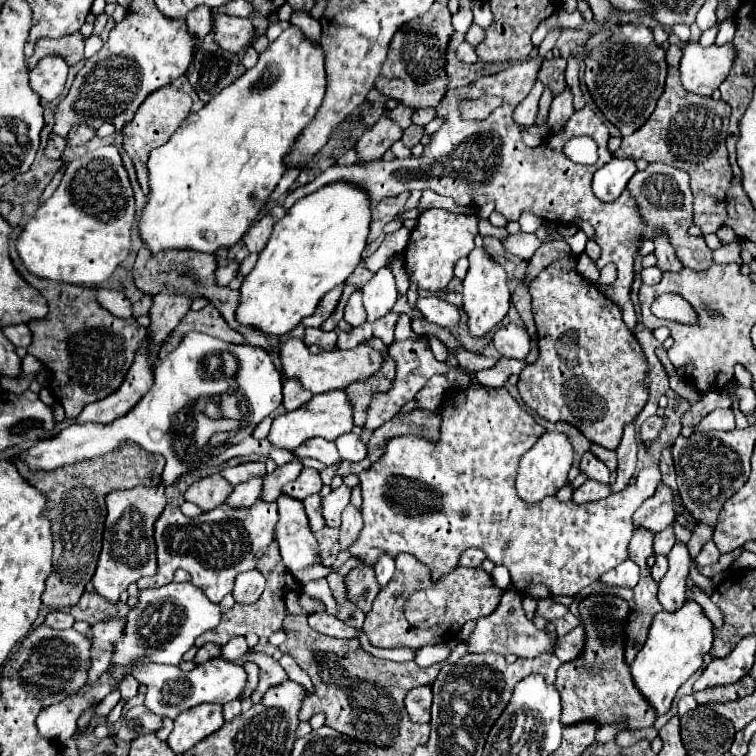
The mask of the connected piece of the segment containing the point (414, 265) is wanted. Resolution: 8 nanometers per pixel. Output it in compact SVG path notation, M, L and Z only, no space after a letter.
M427 209L419 215L417 227L411 231L409 243L403 251L403 263L409 279L417 283L421 291L437 293L445 291L451 283L453 267L461 257L467 257L467 253L475 247L473 239L479 233L477 231L477 217L475 215L457 215L445 209Z

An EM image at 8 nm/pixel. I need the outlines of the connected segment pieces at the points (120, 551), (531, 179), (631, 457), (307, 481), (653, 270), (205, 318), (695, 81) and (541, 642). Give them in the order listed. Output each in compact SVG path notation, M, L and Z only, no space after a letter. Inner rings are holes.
M133 487L129 491L111 491L107 495L107 521L103 535L103 549L97 561L95 575L91 579L93 589L111 603L119 601L119 595L127 591L139 577L153 575L157 571L153 523L161 515L165 501L165 487Z
M559 29L551 31L538 47L539 55L536 58L515 63L509 69L499 71L497 75L481 77L469 87L449 89L447 95L437 105L437 113L443 113L447 121L439 131L431 135L421 157L391 159L391 161L381 159L381 161L367 161L363 165L351 165L351 167L329 167L311 183L291 191L289 197L285 199L285 209L289 209L303 195L317 191L325 183L331 183L337 179L349 179L363 185L369 191L373 207L383 197L393 197L413 189L421 189L421 191L433 189L439 195L455 199L455 203L463 207L479 207L487 201L493 201L495 211L501 213L507 221L517 221L523 211L531 211L533 215L545 219L547 223L573 223L573 219L579 217L591 223L591 227L595 229L595 241L601 247L601 259L597 259L597 267L601 269L609 261L617 265L617 279L605 285L603 293L605 297L615 301L615 305L623 313L623 321L627 329L635 333L637 313L631 301L631 285L635 279L633 261L643 241L645 219L637 209L637 201L633 201L629 193L621 195L615 203L603 203L603 201L597 201L597 197L593 197L593 189L591 189L593 173L613 159L613 153L607 149L609 129L589 107L583 107L581 111L574 112L563 127L563 131L551 133L543 141L543 147L529 149L523 145L517 131L517 123L513 121L515 107L529 95L545 54L556 46L559 35ZM483 95L501 97L503 105L483 121L465 121L459 111L459 101L479 99ZM583 135L593 137L599 145L599 161L595 165L573 163L563 153L563 145L569 139Z
M633 419L625 431L623 431L623 439L617 447L617 459L619 459L619 469L617 469L617 481L611 485L613 491L621 491L629 485L629 479L633 477L635 473L635 467L637 467L637 451L639 451L639 441L637 441L637 425L635 425L637 419Z
M303 469L301 475L295 481L291 481L289 485L283 487L283 493L303 501L305 497L309 497L313 493L319 493L321 487L323 487L323 481L319 477L319 471L315 471L315 469Z
M657 266L644 268L642 270L642 281L646 285L655 285L662 278L662 271Z
M207 305L207 307L203 307L201 311L189 311L189 313L181 319L181 323L179 323L179 327L173 331L173 335L179 339L179 337L183 337L183 335L189 333L189 331L207 333L207 335L217 337L217 339L227 341L227 343L245 343L243 335L237 333L237 331L233 331L233 329L225 323L225 319L221 317L221 313L219 313L213 305Z
M675 34L668 38L670 44L681 45L681 85L689 93L711 95L729 75L729 69L735 59L733 45L709 45L701 47L699 43L683 43Z
M507 589L501 595L501 601L497 605L497 609L487 615L481 617L477 621L477 627L473 631L473 635L469 637L469 653L485 653L485 651L493 651L493 653L501 653L501 655L517 655L517 657L535 657L539 653L545 651L553 651L553 637L547 631L539 631L533 621L527 619L523 607L521 607L521 595L517 591Z

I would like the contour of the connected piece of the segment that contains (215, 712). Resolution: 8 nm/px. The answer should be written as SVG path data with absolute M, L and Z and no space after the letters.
M197 705L175 719L175 729L171 731L167 743L175 753L185 753L197 741L217 731L223 723L225 719L221 705Z

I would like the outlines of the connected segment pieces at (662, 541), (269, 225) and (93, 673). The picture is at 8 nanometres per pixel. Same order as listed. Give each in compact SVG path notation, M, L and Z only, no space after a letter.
M668 526L665 530L655 535L655 555L657 553L667 555L669 549L674 546L675 542L673 528L672 526Z
M273 205L273 209L271 209L265 217L261 217L261 219L249 229L249 233L243 237L243 241L245 241L245 245L247 245L247 249L249 249L251 253L261 253L261 251L263 251L263 247L267 245L267 241L269 241L269 237L271 237L273 225L275 225L283 215L285 215L285 209L283 209L281 205Z
M111 619L111 621L101 621L97 625L91 627L91 635L93 635L93 647L91 647L91 667L89 667L89 683L97 683L101 679L101 675L107 671L107 667L111 665L111 657L113 657L113 647L117 643L117 639L123 637L125 631L125 619Z

